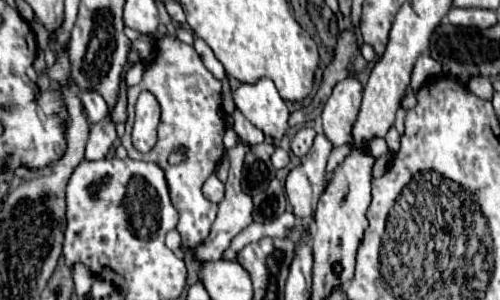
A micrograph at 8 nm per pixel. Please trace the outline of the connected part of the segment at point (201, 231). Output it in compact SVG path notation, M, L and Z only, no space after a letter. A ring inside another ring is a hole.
M168 32L156 34L154 40L156 40L156 56L152 64L146 68L142 82L138 86L128 88L128 120L126 120L126 134L122 136L122 146L126 148L132 160L152 160L154 164L160 164L160 168L164 168L170 200L176 212L180 214L176 230L182 236L182 246L196 248L210 234L218 210L216 204L208 202L202 196L200 188L204 180L216 170L224 154L222 136L226 130L226 122L222 116L222 80L216 80L216 76L212 76L212 72L204 68L194 46L180 42L176 36L170 36ZM142 90L150 90L158 98L162 108L158 144L148 154L136 152L130 142L130 130L134 124L134 102ZM180 144L188 148L188 158L178 166L170 166L168 156Z

